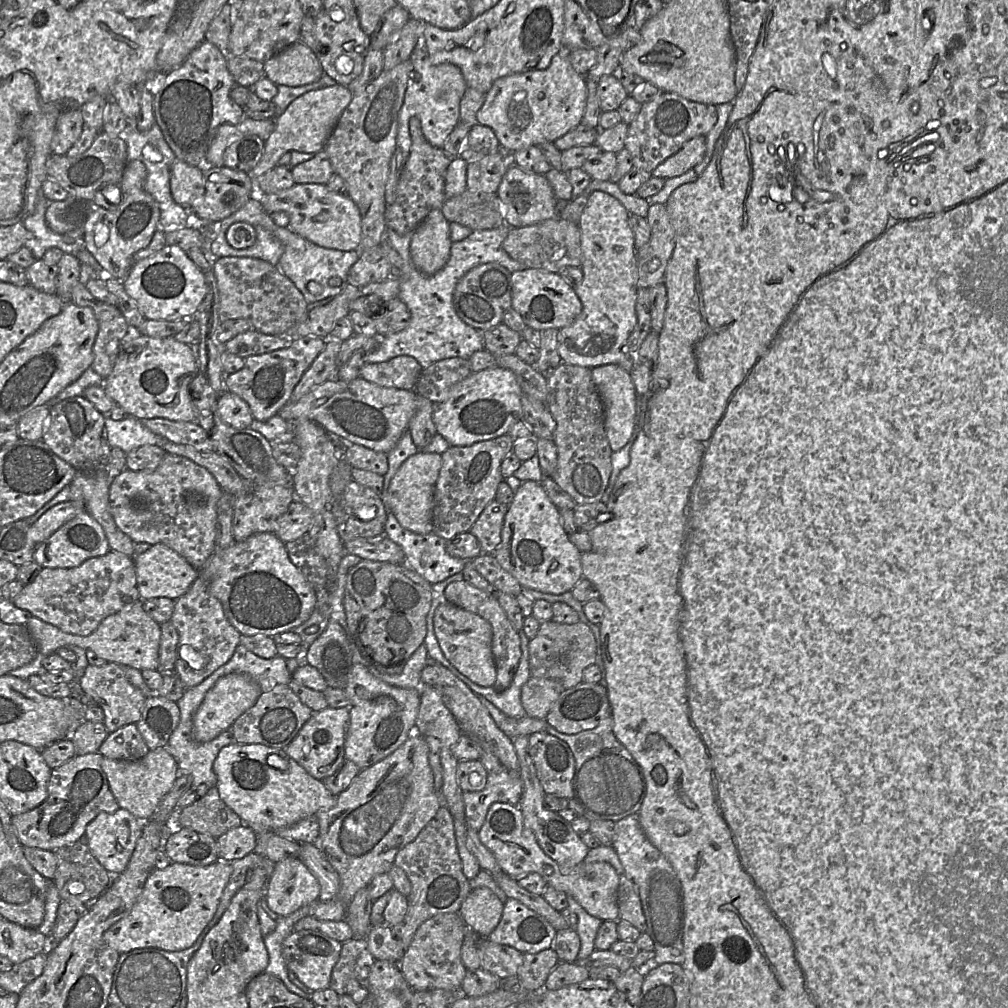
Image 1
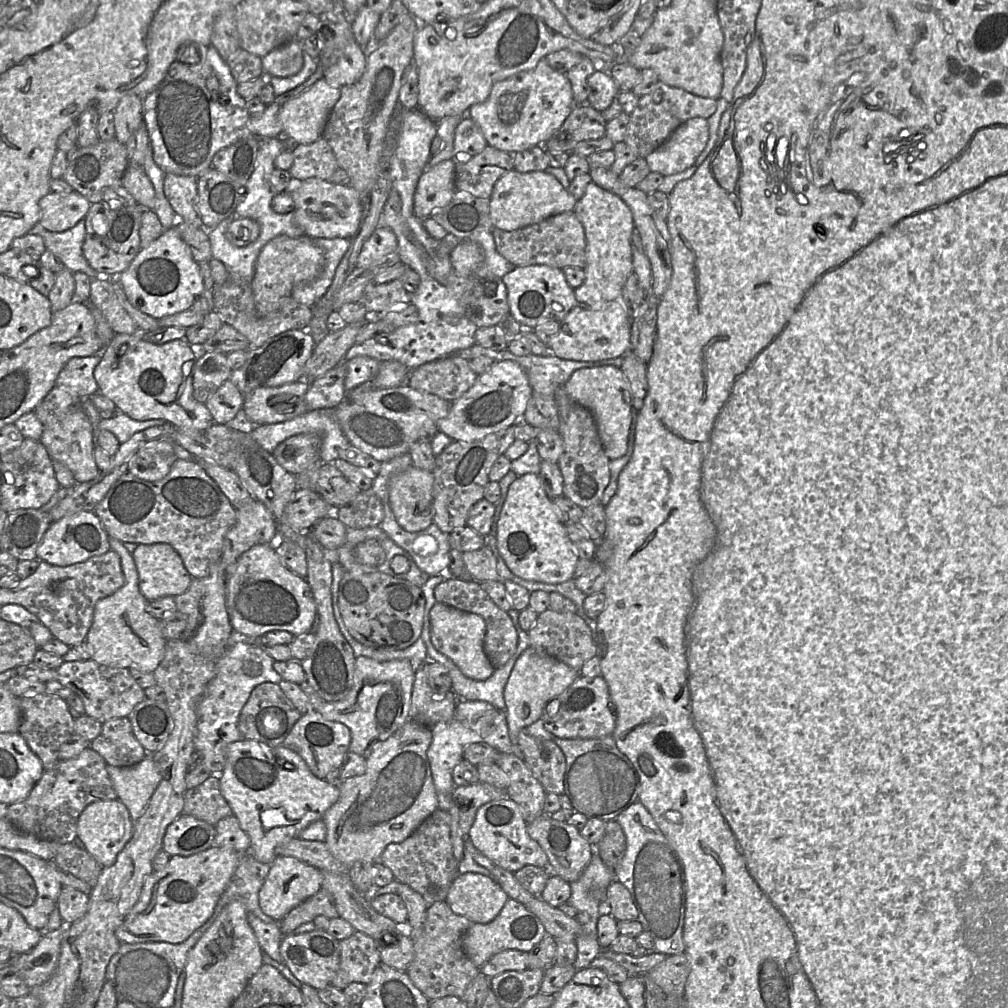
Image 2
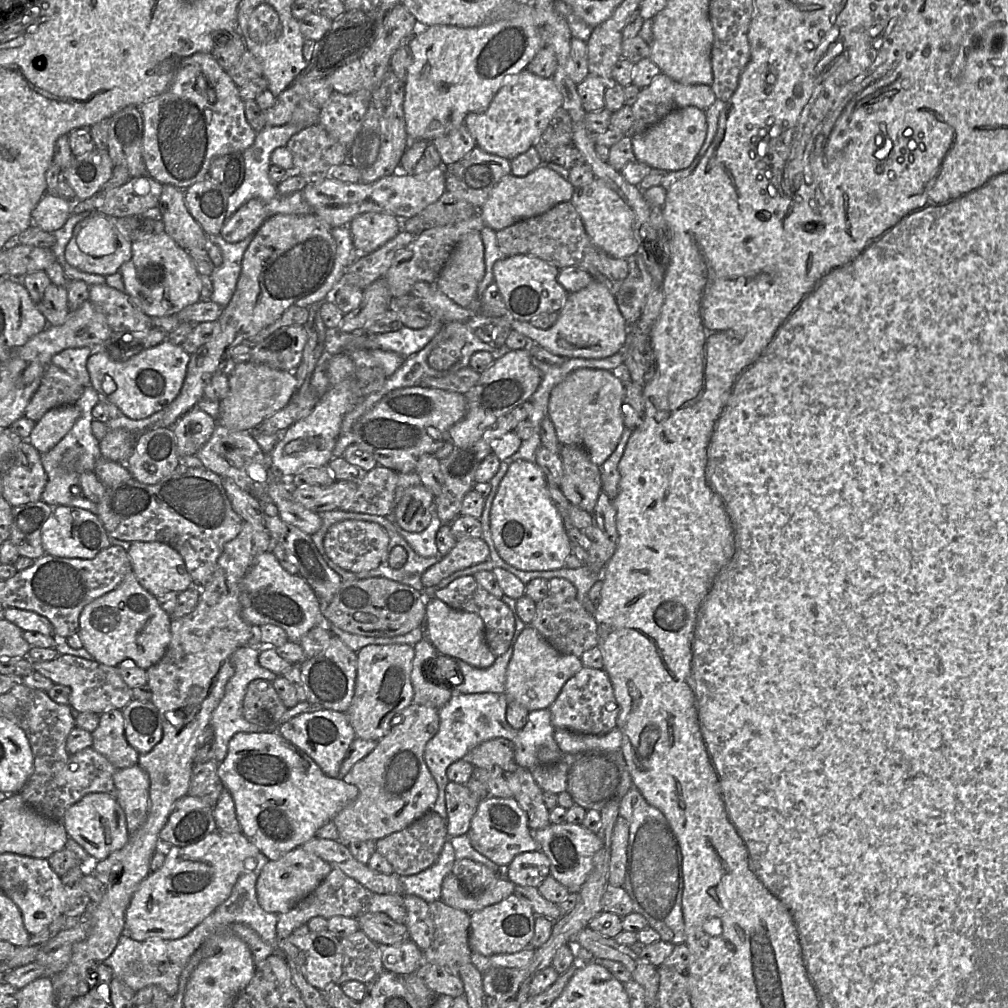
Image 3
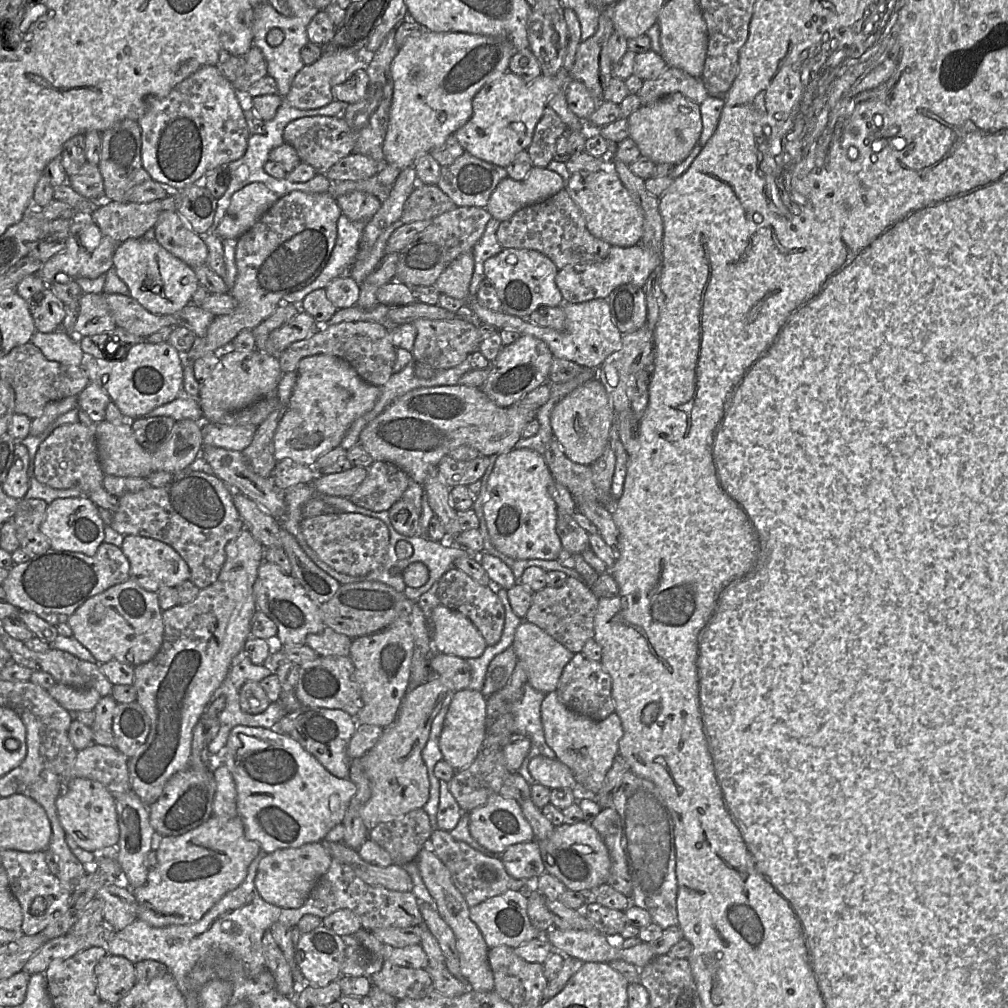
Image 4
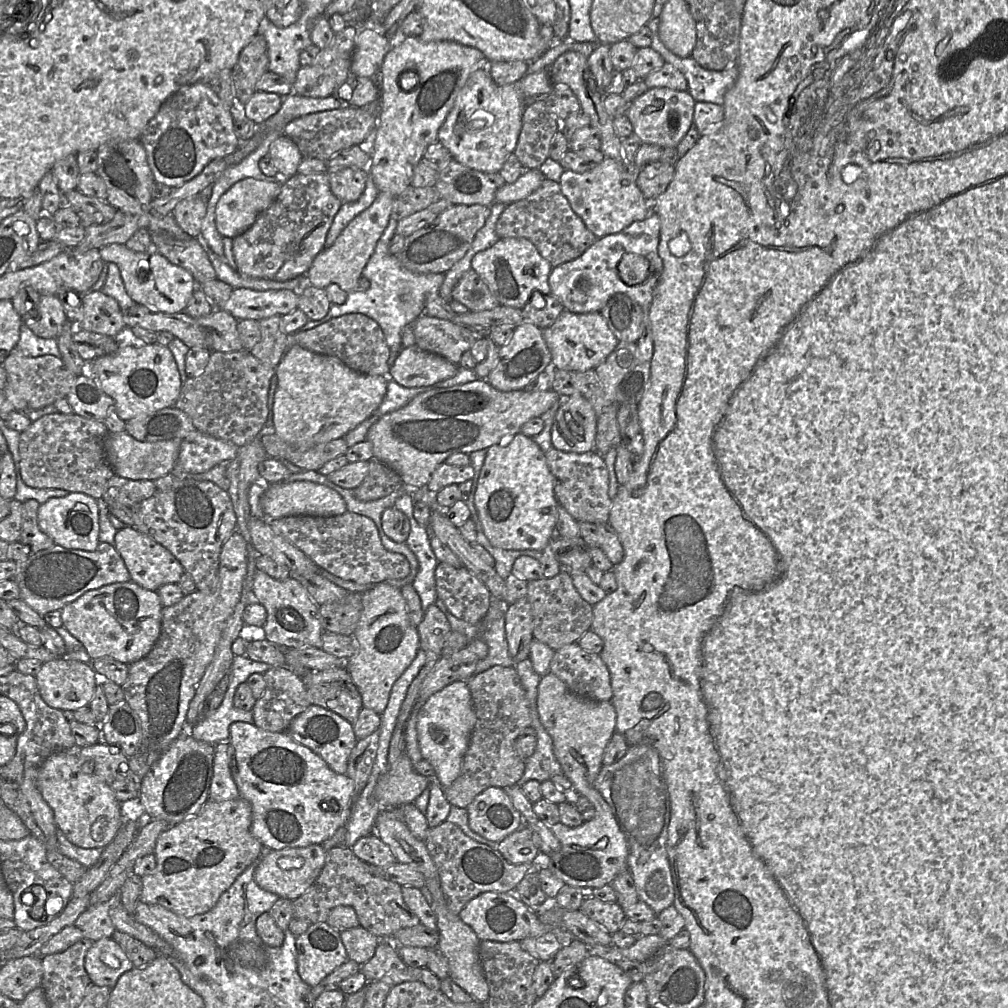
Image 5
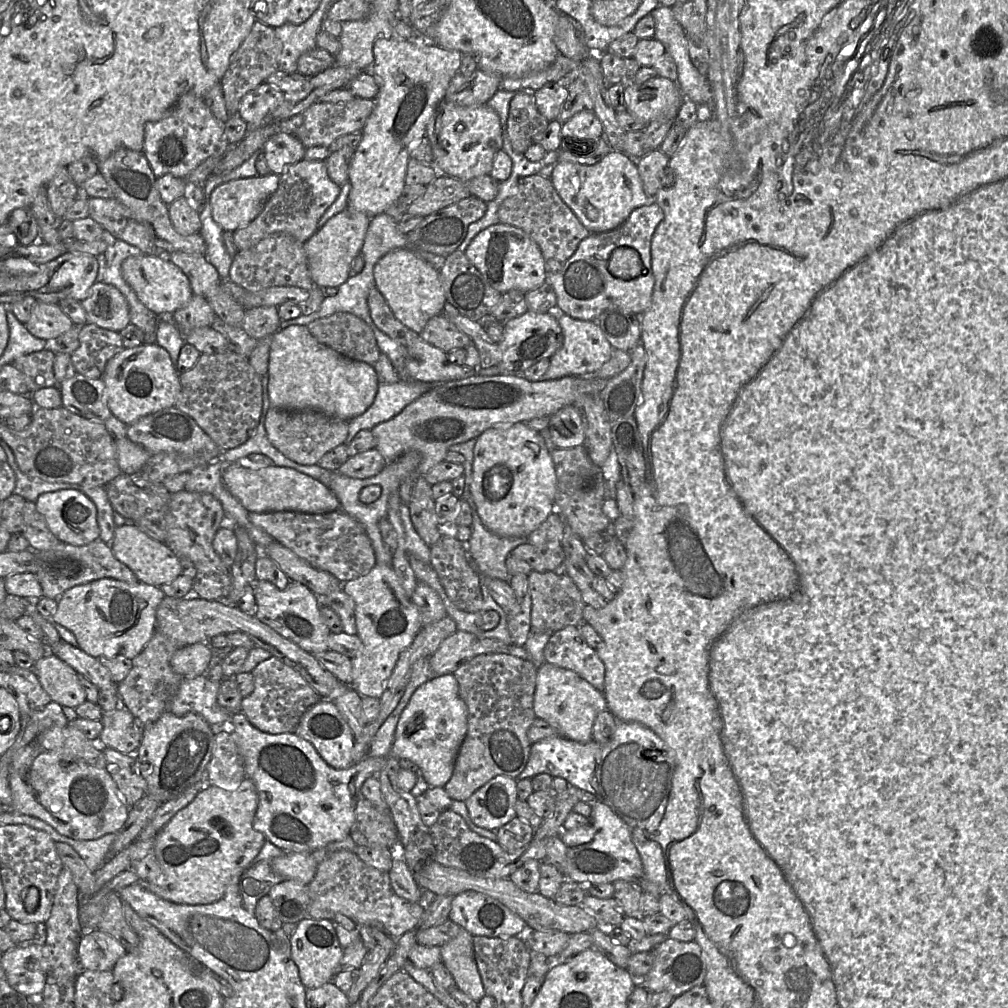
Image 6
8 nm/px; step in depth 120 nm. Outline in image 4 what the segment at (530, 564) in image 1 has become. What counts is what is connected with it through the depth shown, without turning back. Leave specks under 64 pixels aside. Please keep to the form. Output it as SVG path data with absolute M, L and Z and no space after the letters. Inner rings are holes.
M528 448L500 454L488 479L488 499L483 505L491 541L507 556L523 559L557 560L563 551L556 526L558 507L552 497L553 478L543 455Z

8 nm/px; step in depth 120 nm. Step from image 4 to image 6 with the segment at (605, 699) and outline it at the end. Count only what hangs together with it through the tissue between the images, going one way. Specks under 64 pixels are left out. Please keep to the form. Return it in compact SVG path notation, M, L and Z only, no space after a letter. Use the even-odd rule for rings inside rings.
M567 626L550 635L544 648L545 661L558 667L569 669L577 673L596 689L603 692L605 684L605 665L597 651L588 645L578 626Z

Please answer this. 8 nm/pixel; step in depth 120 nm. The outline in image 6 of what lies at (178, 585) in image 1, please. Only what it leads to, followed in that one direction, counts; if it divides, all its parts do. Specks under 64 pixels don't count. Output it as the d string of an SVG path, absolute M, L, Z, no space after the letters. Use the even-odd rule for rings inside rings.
M135 525L116 526L110 547L114 557L126 565L141 583L159 587L181 575L180 561L173 551L165 543L147 536Z

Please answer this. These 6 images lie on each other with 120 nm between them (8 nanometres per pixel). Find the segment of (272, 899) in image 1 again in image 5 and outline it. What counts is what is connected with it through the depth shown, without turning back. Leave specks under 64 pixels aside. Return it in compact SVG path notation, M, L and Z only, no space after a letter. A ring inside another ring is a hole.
M312 844L262 854L254 874L255 882L260 888L276 894L279 898L296 900L316 881L325 864L326 852L321 844Z

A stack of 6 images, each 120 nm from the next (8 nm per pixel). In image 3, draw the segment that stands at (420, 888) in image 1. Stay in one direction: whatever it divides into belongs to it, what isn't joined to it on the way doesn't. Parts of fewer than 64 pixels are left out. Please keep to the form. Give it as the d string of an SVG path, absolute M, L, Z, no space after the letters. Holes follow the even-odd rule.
M431 810L406 828L374 843L376 851L391 864L394 873L402 877L418 874L435 864L449 839L446 820Z

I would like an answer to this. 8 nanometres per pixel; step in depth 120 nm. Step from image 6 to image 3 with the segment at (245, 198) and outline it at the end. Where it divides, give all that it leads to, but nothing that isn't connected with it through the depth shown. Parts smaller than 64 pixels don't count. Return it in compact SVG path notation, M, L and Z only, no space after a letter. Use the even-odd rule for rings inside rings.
M251 199L225 221L220 235L229 243L237 243L254 234L269 217L265 204Z

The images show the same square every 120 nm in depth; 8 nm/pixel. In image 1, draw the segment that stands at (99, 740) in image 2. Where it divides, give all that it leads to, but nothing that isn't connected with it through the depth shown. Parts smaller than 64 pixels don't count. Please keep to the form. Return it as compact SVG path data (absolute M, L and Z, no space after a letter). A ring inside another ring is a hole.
M128 724L109 733L98 750L105 758L128 761L140 760L149 751L136 724Z

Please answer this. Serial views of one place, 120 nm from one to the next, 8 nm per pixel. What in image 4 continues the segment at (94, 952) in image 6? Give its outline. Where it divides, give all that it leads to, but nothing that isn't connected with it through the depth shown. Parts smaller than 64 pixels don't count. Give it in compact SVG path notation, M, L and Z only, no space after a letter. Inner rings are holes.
M106 954L95 966L101 1001L117 1004L135 985L135 966L122 956Z

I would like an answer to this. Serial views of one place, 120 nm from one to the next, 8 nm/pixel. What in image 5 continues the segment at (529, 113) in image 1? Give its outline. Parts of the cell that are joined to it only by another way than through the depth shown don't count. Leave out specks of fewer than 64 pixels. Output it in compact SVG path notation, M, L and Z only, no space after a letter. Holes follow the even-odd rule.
M488 66L487 68L481 68L469 76L466 84L458 93L453 108L438 130L438 142L447 148L452 158L460 164L482 172L498 173L507 157L513 154L516 148L522 128L522 116L525 107L529 103L542 99L549 94L553 86L549 69L527 72L518 81L501 86L492 79Z

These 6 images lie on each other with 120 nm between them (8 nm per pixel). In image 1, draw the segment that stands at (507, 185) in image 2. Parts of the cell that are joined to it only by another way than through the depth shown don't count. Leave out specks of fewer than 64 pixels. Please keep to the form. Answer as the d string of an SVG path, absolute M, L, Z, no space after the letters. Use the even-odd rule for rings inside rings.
M517 164L508 168L496 193L505 206L505 222L510 227L520 228L547 219L562 218L557 211L557 198L546 176L525 170Z

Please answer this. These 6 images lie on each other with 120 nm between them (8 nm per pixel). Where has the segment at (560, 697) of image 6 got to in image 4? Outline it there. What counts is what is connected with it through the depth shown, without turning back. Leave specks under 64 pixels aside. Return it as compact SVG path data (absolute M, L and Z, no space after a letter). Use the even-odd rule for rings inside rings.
M555 690L545 694L541 719L547 745L555 752L556 758L570 768L577 784L587 792L596 793L593 788L601 790L614 758L619 754L623 728L618 714L613 712L604 720L592 720L565 706Z

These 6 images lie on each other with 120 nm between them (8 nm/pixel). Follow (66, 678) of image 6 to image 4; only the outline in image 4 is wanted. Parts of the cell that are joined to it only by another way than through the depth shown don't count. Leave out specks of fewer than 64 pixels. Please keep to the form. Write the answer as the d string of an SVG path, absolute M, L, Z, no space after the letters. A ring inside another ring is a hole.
M55 683L47 691L67 711L94 710L101 698L95 689L79 689L61 683Z

